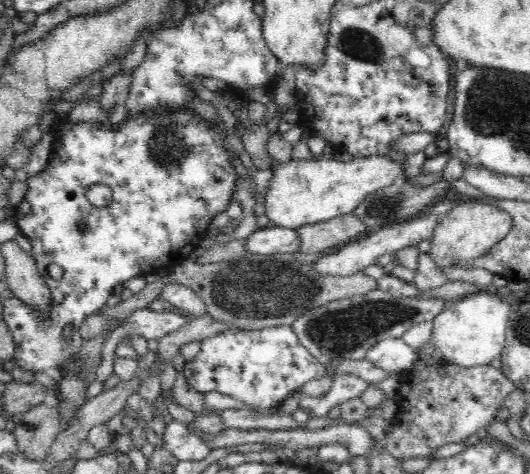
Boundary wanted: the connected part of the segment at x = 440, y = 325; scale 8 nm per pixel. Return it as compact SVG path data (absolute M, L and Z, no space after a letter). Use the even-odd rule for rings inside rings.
M480 291L461 299L449 301L446 308L434 317L432 340L445 359L463 368L487 365L500 357L506 343L506 327L510 305L501 293Z

